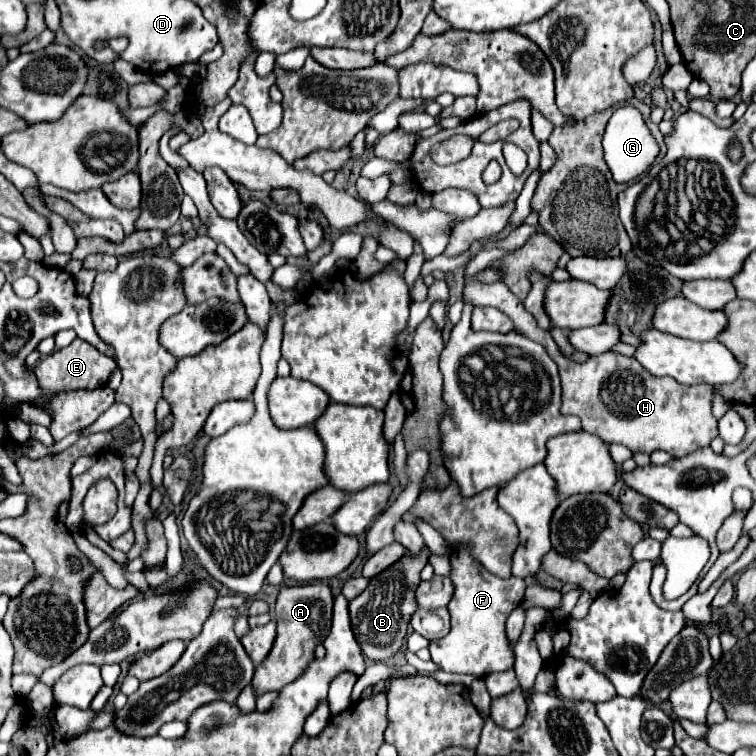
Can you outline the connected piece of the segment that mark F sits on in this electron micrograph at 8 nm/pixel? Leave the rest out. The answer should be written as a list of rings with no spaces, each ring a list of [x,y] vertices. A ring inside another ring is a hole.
[[[456,550],[450,556],[452,562],[452,582],[456,586],[452,602],[448,604],[450,612],[450,632],[430,642],[432,662],[436,662],[444,672],[454,674],[476,674],[486,676],[492,672],[504,672],[514,666],[514,650],[506,638],[506,618],[524,598],[524,580],[522,578],[498,578],[476,564],[476,560],[466,550]]]

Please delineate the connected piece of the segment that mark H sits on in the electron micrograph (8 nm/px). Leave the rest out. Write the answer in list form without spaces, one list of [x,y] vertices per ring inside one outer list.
[[[474,282],[464,288],[464,296],[474,306],[494,306],[494,308],[502,310],[506,316],[512,318],[516,332],[540,342],[548,350],[550,358],[558,366],[560,380],[562,380],[562,408],[560,408],[560,412],[578,416],[582,420],[582,430],[600,436],[608,444],[624,444],[632,452],[652,454],[654,450],[664,450],[664,452],[672,454],[674,458],[688,456],[688,454],[696,452],[698,448],[708,446],[712,442],[712,438],[718,436],[718,422],[712,416],[712,390],[714,390],[712,386],[708,386],[708,384],[684,386],[668,376],[656,378],[656,376],[648,374],[648,370],[644,370],[644,366],[640,366],[640,362],[636,362],[636,358],[628,358],[628,356],[622,356],[616,352],[604,352],[598,356],[590,356],[582,364],[572,362],[570,358],[564,358],[564,354],[560,354],[560,348],[556,346],[552,334],[546,330],[540,330],[536,326],[536,320],[532,318],[532,314],[524,308],[524,304],[502,282],[496,282],[496,284]]]

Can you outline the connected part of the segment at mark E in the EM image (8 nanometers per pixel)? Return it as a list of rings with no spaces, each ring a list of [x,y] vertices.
[[[76,338],[70,346],[56,350],[52,354],[48,354],[46,358],[42,358],[36,368],[34,368],[34,376],[38,378],[38,386],[42,390],[40,400],[36,400],[36,404],[32,404],[34,408],[50,414],[48,410],[48,402],[52,396],[62,394],[62,392],[74,392],[74,390],[96,390],[108,384],[108,378],[112,374],[112,370],[116,368],[116,362],[106,358],[104,354],[100,354],[94,346],[90,346],[86,340]]]

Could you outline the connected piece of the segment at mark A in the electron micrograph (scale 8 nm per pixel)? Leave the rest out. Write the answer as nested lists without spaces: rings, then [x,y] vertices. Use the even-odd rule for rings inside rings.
[[[318,582],[318,584],[300,584],[300,586],[280,588],[276,598],[278,636],[268,658],[256,668],[256,674],[252,680],[256,696],[268,690],[278,692],[286,684],[294,682],[306,670],[306,666],[314,658],[314,646],[322,642],[330,632],[332,606],[334,606],[334,596],[328,584]]]

